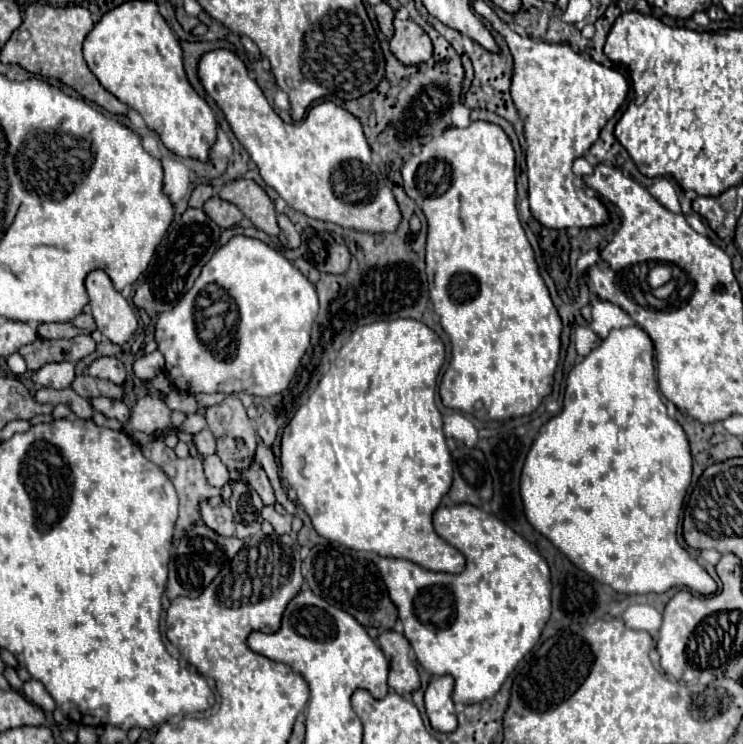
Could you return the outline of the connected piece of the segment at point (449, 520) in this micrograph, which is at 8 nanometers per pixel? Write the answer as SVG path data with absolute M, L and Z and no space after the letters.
M440 506L432 516L432 524L440 538L464 554L466 568L462 572L432 572L414 562L391 557L376 556L372 562L382 574L390 600L398 608L404 636L408 638L422 668L436 676L454 676L454 702L482 702L500 690L506 676L538 642L544 624L550 618L550 570L546 560L520 534L478 506Z

